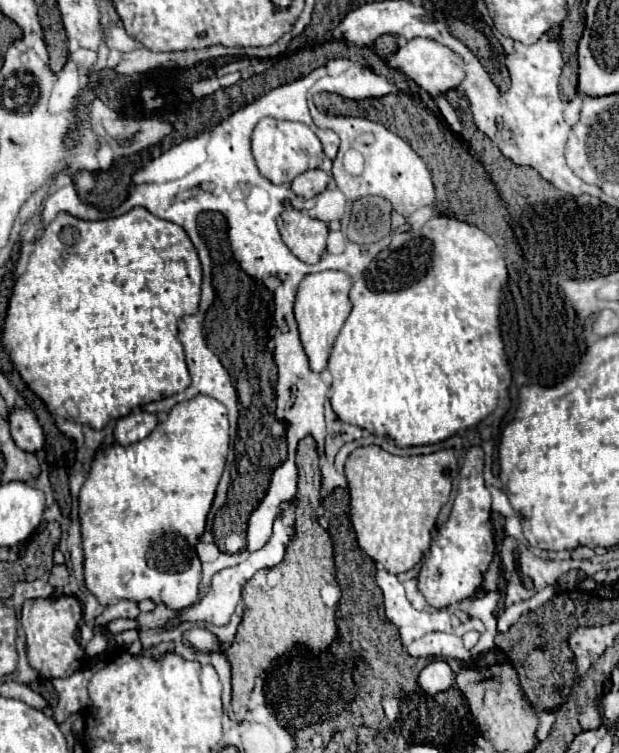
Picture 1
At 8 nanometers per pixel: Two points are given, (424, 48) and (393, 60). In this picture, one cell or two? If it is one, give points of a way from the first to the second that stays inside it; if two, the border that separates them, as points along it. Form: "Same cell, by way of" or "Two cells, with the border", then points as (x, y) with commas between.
Same cell, by way of (408, 56)

